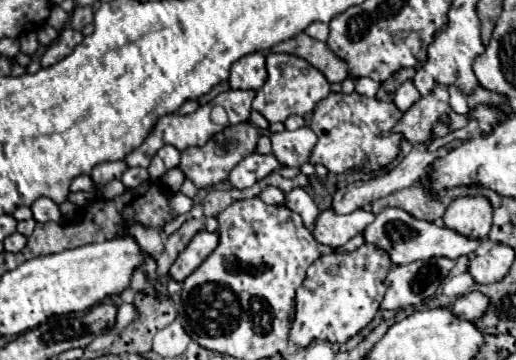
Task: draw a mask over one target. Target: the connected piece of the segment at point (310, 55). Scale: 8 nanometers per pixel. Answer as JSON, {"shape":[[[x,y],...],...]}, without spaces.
{"shape":[[[305,32],[297,34],[291,40],[279,42],[277,46],[273,46],[269,52],[287,52],[293,56],[299,56],[303,60],[307,60],[311,66],[315,66],[329,82],[343,82],[349,76],[347,64],[343,60],[339,60],[325,42],[313,40],[311,36],[307,36]]]}

